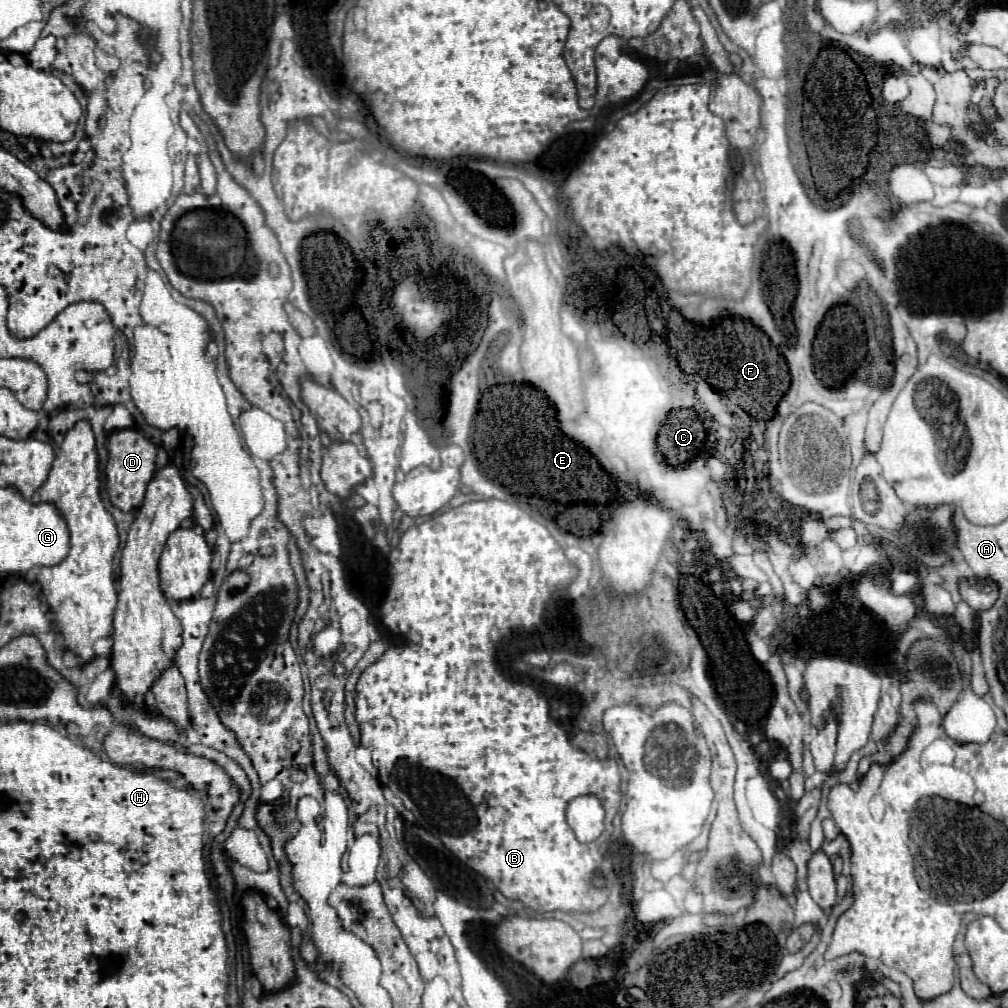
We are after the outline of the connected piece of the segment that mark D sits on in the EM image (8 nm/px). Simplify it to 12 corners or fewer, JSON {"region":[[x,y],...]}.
{"region":[[142,432],[110,434],[106,486],[124,512],[140,508],[156,472]]}

